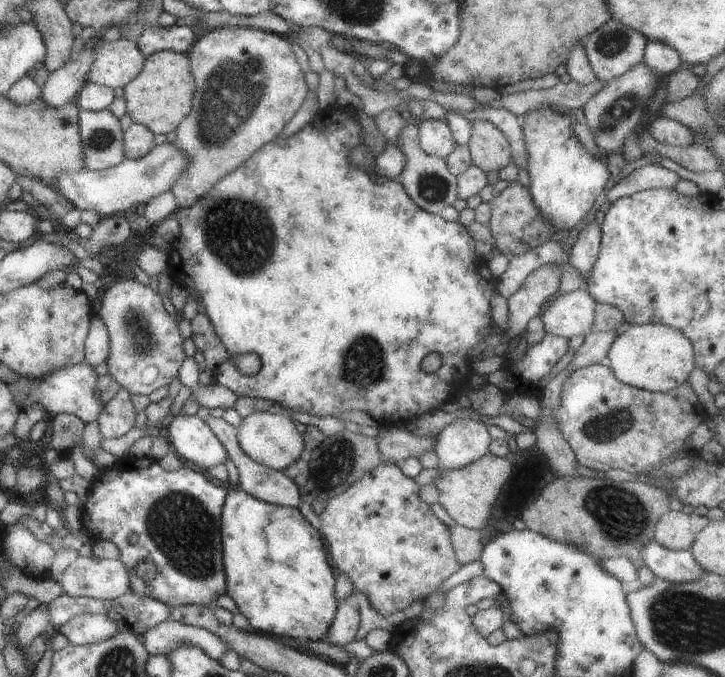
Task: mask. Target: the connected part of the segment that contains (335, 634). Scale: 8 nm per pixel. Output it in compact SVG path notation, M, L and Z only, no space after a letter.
M353 598L337 601L331 624L324 636L324 641L330 645L343 647L355 638L358 624L359 613Z

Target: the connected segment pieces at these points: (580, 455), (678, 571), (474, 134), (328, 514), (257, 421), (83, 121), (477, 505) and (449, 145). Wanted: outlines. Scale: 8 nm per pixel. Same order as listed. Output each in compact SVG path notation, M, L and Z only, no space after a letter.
M604 362L572 371L562 383L559 406L553 408L551 414L577 464L594 471L620 468L633 474L668 463L668 456L681 448L691 431L708 416L687 382L662 393L646 391L619 382Z
M652 538L640 549L640 557L655 577L672 583L691 582L704 573L688 549L674 551L659 546Z
M471 121L471 130L465 146L470 161L484 173L501 170L510 162L507 139L489 121Z
M379 464L362 474L341 494L326 500L318 515L318 533L324 544L331 564L349 580L352 590L365 594L368 603L381 616L395 612L410 614L418 609L425 598L449 578L460 564L455 560L448 528L431 512L428 504L417 496L419 485L413 477L405 477L398 464Z
M258 410L246 417L241 417L236 427L236 439L239 448L257 464L283 470L288 464L303 456L302 436L295 429L297 418L286 414L271 414L269 411Z
M106 108L98 111L79 109L78 135L83 147L84 168L100 171L125 159L122 134L118 118Z
M487 452L481 458L461 468L438 467L438 469L440 473L433 482L439 491L437 503L458 525L468 529L485 528L489 514L491 514L491 507L501 492L501 486L507 482L511 474L511 461L507 457L498 457Z
M443 118L417 122L419 150L444 159L457 146Z

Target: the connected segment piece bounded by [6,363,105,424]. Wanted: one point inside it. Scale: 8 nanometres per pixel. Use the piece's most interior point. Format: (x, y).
(69, 389)

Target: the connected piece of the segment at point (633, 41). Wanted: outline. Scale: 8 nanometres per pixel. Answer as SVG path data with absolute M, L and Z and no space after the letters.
M609 19L586 37L587 59L599 80L611 80L642 60L646 38Z

